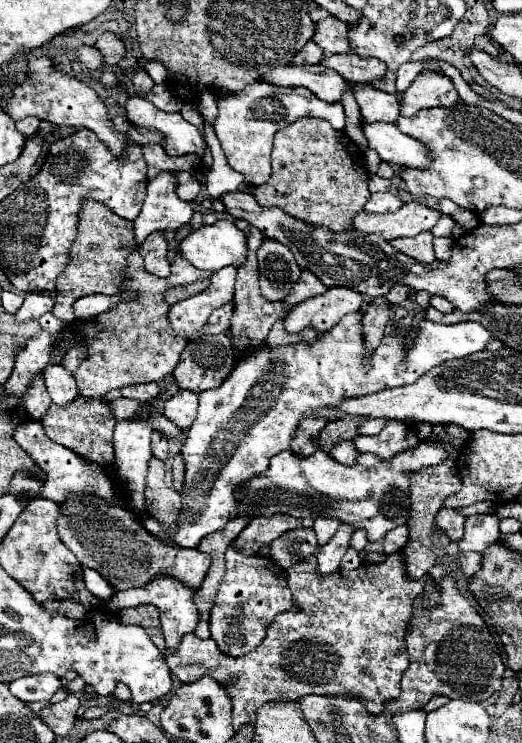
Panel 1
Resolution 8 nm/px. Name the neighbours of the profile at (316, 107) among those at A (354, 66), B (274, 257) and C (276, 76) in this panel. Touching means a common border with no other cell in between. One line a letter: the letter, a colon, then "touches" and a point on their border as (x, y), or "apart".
A: apart
B: apart
C: touches (302, 87)

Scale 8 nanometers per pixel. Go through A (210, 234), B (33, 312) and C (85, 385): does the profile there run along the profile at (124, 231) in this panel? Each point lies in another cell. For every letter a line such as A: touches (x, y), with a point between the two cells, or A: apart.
A: apart
B: touches (54, 303)
C: touches (126, 267)

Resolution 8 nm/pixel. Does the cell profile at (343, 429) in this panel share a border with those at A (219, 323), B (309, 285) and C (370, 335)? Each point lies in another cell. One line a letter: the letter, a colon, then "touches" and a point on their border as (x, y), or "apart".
A: apart
B: apart
C: apart

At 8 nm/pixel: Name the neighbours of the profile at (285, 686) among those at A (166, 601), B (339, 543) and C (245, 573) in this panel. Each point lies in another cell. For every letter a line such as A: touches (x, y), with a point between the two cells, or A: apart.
A: touches (160, 625)
B: touches (320, 572)
C: touches (267, 629)

